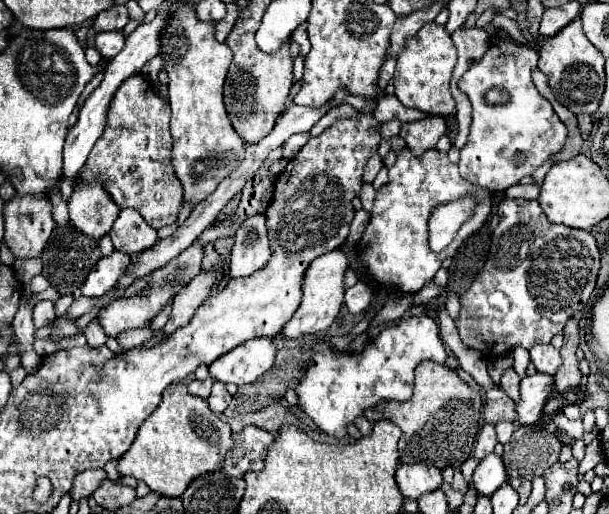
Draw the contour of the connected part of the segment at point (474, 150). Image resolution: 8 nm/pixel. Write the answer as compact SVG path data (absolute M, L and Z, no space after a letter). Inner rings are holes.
M497 39L485 57L473 63L459 79L459 89L471 101L471 131L459 153L457 165L461 177L474 185L489 191L505 191L517 185L521 177L531 175L563 147L567 127L533 85L531 69L535 65L535 49L517 45L509 39ZM517 153L525 153L527 161L517 161Z

